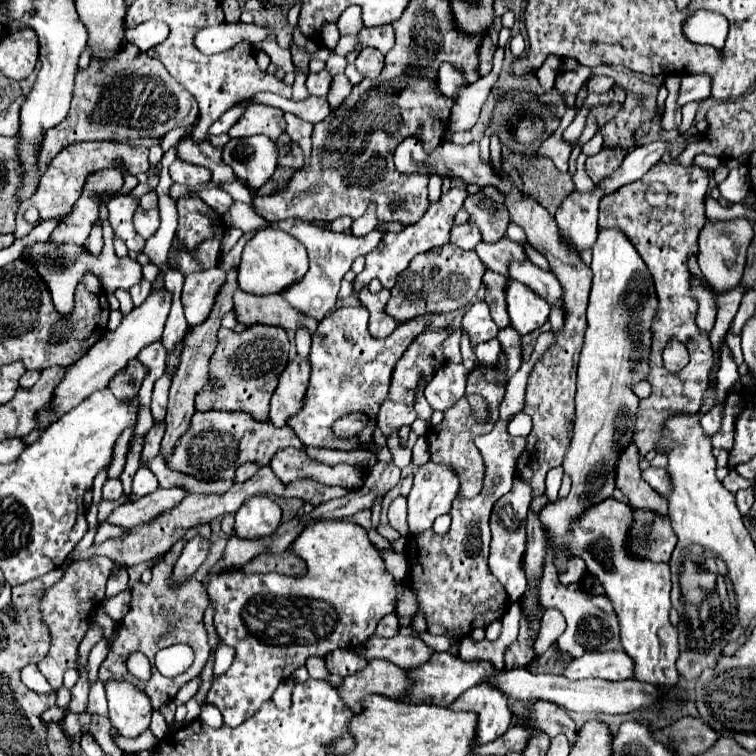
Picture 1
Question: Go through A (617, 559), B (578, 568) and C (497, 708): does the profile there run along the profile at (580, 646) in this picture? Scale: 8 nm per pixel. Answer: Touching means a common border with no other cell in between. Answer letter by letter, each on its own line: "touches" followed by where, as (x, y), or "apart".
A: touches (617, 617)
B: touches (568, 583)
C: apart

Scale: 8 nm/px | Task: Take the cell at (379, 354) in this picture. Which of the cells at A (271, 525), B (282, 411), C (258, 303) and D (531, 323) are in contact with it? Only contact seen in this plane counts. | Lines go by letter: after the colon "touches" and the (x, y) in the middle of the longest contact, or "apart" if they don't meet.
A: apart
B: touches (305, 393)
C: touches (316, 329)
D: apart

